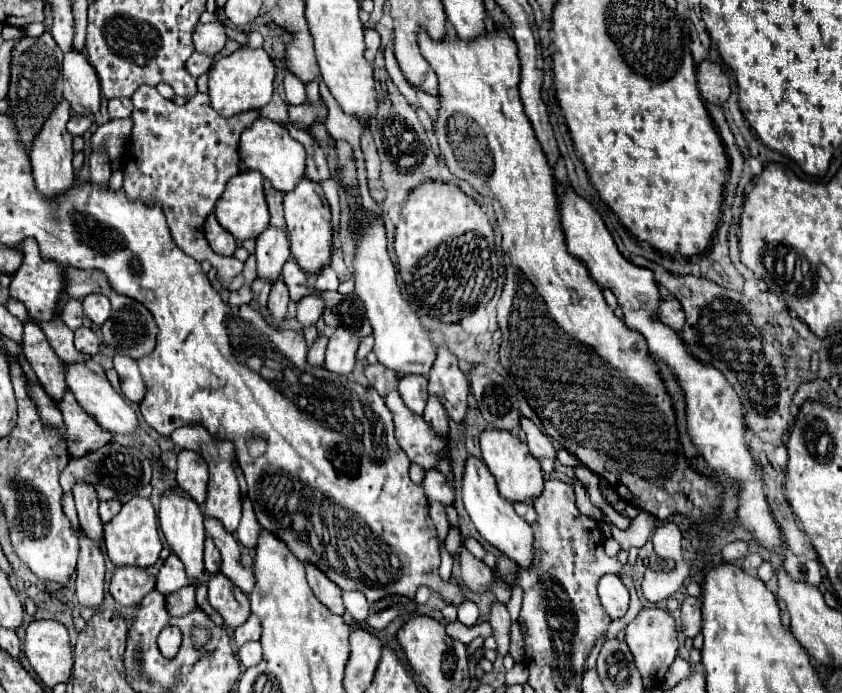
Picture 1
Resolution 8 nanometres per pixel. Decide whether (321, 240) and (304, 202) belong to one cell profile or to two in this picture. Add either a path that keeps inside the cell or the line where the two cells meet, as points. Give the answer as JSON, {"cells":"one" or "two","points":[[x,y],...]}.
{"cells":"one","points":[[314,234]]}

